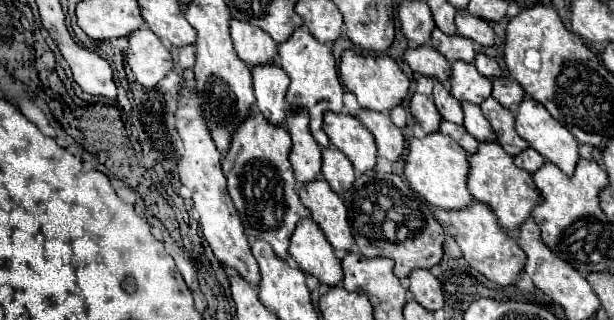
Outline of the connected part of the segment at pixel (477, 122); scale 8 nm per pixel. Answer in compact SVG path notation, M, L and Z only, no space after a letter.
M462 102L462 110L464 110L464 126L478 142L496 142L496 132L488 124L488 120L482 116L480 106Z

